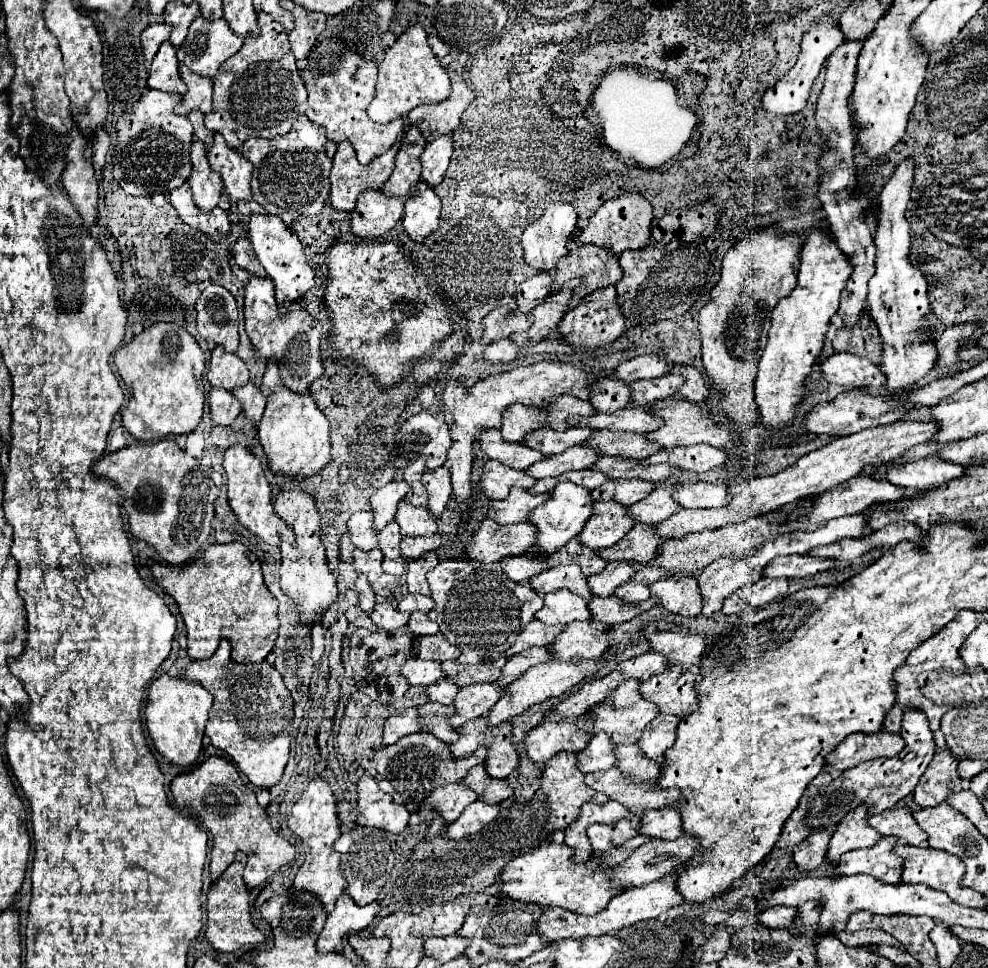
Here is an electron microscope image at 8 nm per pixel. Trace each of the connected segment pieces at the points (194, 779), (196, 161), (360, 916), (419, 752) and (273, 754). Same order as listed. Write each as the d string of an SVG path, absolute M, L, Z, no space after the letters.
M210 756L190 772L178 774L170 784L170 790L180 812L190 812L190 816L198 818L204 828L210 828L214 842L210 858L212 880L216 880L234 862L238 850L248 857L243 875L248 888L256 888L280 866L294 860L296 848L272 830L266 810L256 802L256 794L242 782L230 760L222 756Z
M192 142L190 156L192 156L192 174L188 178L188 184L194 194L194 204L202 212L210 212L218 206L220 196L224 192L222 178L208 166L202 142Z
M342 894L336 900L334 910L328 914L326 924L316 940L318 952L338 952L342 948L344 938L364 930L378 912L380 904L376 902L368 906L358 906L356 902L350 902L348 894Z
M416 732L400 738L392 746L384 746L382 750L378 750L374 754L374 762L378 770L376 782L380 790L390 794L392 800L398 804L414 804L414 802L422 802L424 794L430 794L434 788L444 786L448 782L458 782L460 778L464 778L464 774L468 774L470 768L482 764L484 748L478 748L478 752L472 754L472 758L456 760L452 758L448 744L440 742L438 738L432 738L430 734Z
M222 638L212 658L192 660L188 664L186 680L202 684L214 696L206 724L210 742L222 750L254 786L272 788L288 762L288 738L294 718L294 700L282 682L282 674L268 662L236 664L230 658L230 642Z

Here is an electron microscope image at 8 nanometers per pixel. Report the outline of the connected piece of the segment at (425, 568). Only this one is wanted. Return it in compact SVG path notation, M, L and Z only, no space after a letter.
M428 552L426 556L408 562L408 566L406 566L406 582L408 582L408 590L412 594L430 596L430 588L428 588L428 582L426 582L426 574L436 564L438 564L438 558L436 558L434 552Z

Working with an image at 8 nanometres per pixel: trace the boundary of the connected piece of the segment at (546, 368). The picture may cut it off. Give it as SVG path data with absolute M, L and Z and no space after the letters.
M536 362L526 368L516 368L512 372L488 376L486 380L476 382L472 388L466 388L458 384L456 380L448 382L446 388L442 390L440 398L444 402L444 414L446 414L446 424L450 428L452 436L452 446L448 450L448 462L450 462L450 478L454 486L454 496L460 502L468 502L472 494L470 486L470 470L472 470L472 442L476 440L476 434L480 428L496 428L502 424L502 410L506 410L512 404L524 404L524 406L536 406L536 408L546 408L556 396L560 394L572 394L576 398L588 400L590 386L594 384L594 376L598 372L588 372L582 368L576 368L574 364L566 362Z

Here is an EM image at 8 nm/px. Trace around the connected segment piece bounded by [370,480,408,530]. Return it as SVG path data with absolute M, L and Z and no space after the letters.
M394 480L372 494L370 504L372 504L372 514L374 514L374 530L382 530L388 522L394 520L398 502L402 500L406 492L408 492L408 484L404 480Z

